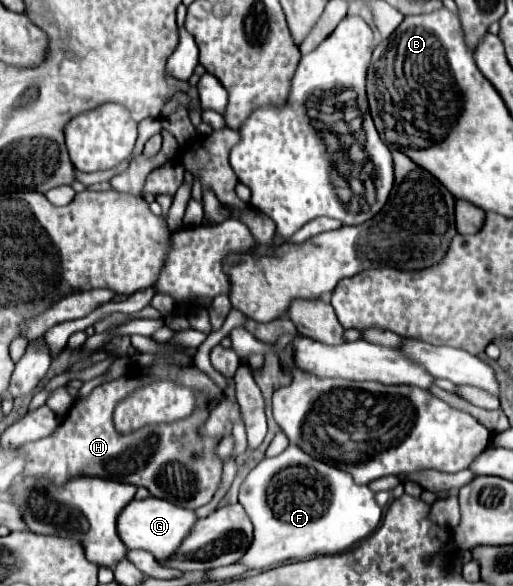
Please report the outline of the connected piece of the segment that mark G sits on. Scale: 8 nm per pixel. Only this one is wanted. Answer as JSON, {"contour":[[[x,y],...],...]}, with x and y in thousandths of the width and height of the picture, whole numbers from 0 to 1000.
{"contour":[[[288,848],[277,855],[261,852],[230,879],[230,913],[250,937],[281,937],[292,940],[304,954],[324,954],[351,933],[355,920],[370,910],[382,886],[386,882],[378,879],[378,872],[335,862],[308,848]]]}

